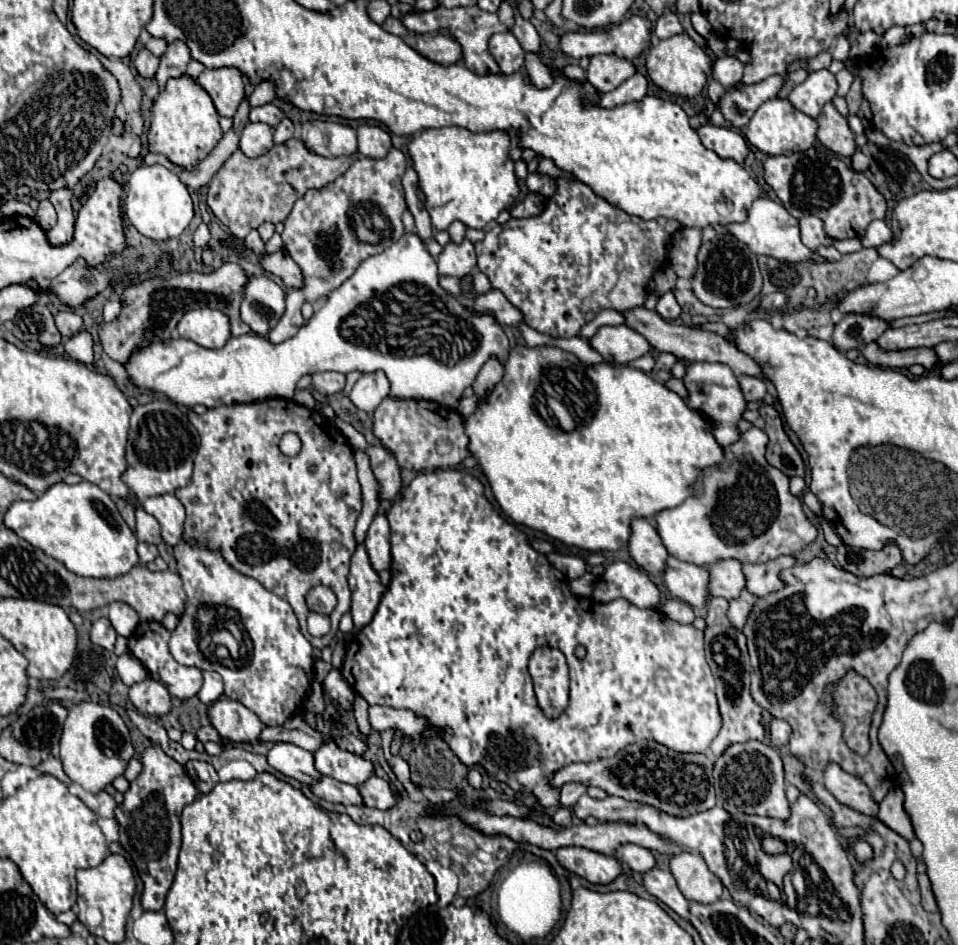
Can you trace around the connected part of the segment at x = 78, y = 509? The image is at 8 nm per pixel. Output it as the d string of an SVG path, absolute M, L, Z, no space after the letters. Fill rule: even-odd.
M89 481L77 485L55 483L35 501L13 503L5 513L5 525L83 577L119 577L135 565L143 565L137 555L135 533L119 515L113 499Z

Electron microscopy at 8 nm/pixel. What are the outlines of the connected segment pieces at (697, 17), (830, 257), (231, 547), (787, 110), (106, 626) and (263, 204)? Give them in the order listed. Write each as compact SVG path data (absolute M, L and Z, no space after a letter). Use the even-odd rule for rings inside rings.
M694 12L691 14L691 22L698 34L708 40L713 35L713 29L707 18L701 12Z
M833 245L830 246L821 246L815 250L816 253L819 253L826 261L837 262L842 258L841 253L836 250Z
M265 399L265 401L255 401L255 403L233 403L233 405L221 405L217 409L209 409L205 415L197 415L193 411L187 411L187 417L189 421L193 423L193 427L197 429L199 437L201 437L201 443L199 443L199 451L197 451L197 457L195 457L195 465L193 465L193 475L191 475L191 483L185 485L185 487L179 487L175 489L175 497L183 503L185 511L187 511L187 519L185 519L185 539L199 539L201 543L205 543L207 547L211 549L219 549L223 553L223 557L229 561L229 565L233 565L237 571L257 579L261 585L265 585L265 589L269 589L271 593L275 593L277 597L285 599L297 619L299 619L299 625L301 625L301 633L307 637L307 641L313 645L313 647L327 647L335 633L337 633L337 625L339 625L339 619L343 613L349 611L349 605L351 605L351 591L349 591L349 585L347 585L347 577L349 577L349 563L351 563L351 557L355 553L355 537L353 537L353 529L355 529L355 521L361 513L361 487L359 487L359 481L357 481L357 469L355 469L355 457L353 457L353 447L347 445L347 437L329 421L325 419L319 411L315 409L307 409L291 399ZM287 431L293 431L299 435L303 447L301 447L301 453L297 457L285 457L281 451L279 451L279 439L287 433ZM309 465L315 465L317 471L311 473L309 471ZM291 559L297 559L299 563L299 569L297 565L291 561ZM317 585L327 585L335 595L337 595L337 609L333 609L333 613L329 615L331 617L331 631L325 635L325 637L311 637L309 631L307 631L307 615L309 615L309 609L307 609L307 603L305 603L305 595L317 587Z
M769 99L765 101L755 115L751 117L745 137L751 145L755 145L759 151L769 153L769 155L789 155L795 151L805 151L815 143L815 133L817 133L817 121L799 109L795 109L787 99Z
M101 617L99 621L93 623L93 627L91 627L91 641L95 645L113 651L115 639L117 639L117 633L115 633L115 629L111 627L111 623L105 617Z
M289 139L281 145L275 145L267 155L261 157L247 157L241 149L237 149L223 165L221 169L215 173L215 177L209 183L209 193L207 193L207 203L211 207L211 211L215 213L215 217L237 237L243 239L251 229L257 229L261 223L271 221L271 223L281 223L287 219L287 215L293 209L293 203L305 195L305 191L309 187L323 187L331 181L335 181L341 173L345 173L351 163L357 159L359 155L341 155L341 157L317 157L315 153L309 153L305 149L305 145L301 145L301 139Z

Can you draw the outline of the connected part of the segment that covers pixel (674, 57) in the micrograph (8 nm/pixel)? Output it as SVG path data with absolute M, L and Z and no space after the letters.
M683 33L683 35L673 35L669 39L655 43L647 51L645 67L651 81L663 91L671 95L681 95L681 97L697 97L707 85L707 77L711 75L713 63L711 63L711 57L687 33Z

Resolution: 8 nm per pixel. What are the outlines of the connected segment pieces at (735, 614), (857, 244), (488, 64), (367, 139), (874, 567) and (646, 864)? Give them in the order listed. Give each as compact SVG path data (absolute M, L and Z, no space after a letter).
M743 589L737 599L731 599L731 601L729 601L727 617L729 617L729 621L731 621L737 629L743 629L743 625L745 625L745 621L747 621L747 615L749 615L753 603L755 603L755 599L757 599L757 597L753 597L749 591Z
M843 239L843 241L833 241L833 245L845 255L845 253L855 253L859 251L863 245L859 239Z
M501 1L501 7L495 13L487 13L479 7L461 7L461 9L445 9L445 7L435 7L431 11L413 11L403 17L403 25L409 31L415 33L433 33L439 29L449 29L453 37L463 45L463 61L465 67L477 75L487 75L487 73L501 73L499 65L487 51L487 41L493 33L499 31L511 31L515 23L515 9L509 1Z
M363 123L357 127L357 139L359 139L359 153L363 157L381 159L391 149L391 137L389 133L379 125Z
M887 541L885 547L879 551L857 549L857 547L849 547L849 545L837 547L837 563L841 565L841 569L857 573L859 577L889 573L901 561L903 561L903 557L901 557L901 551L895 541Z
M635 843L619 845L615 851L615 859L621 863L627 863L637 873L645 873L655 867L655 859L653 859L651 851L645 847L639 847Z

